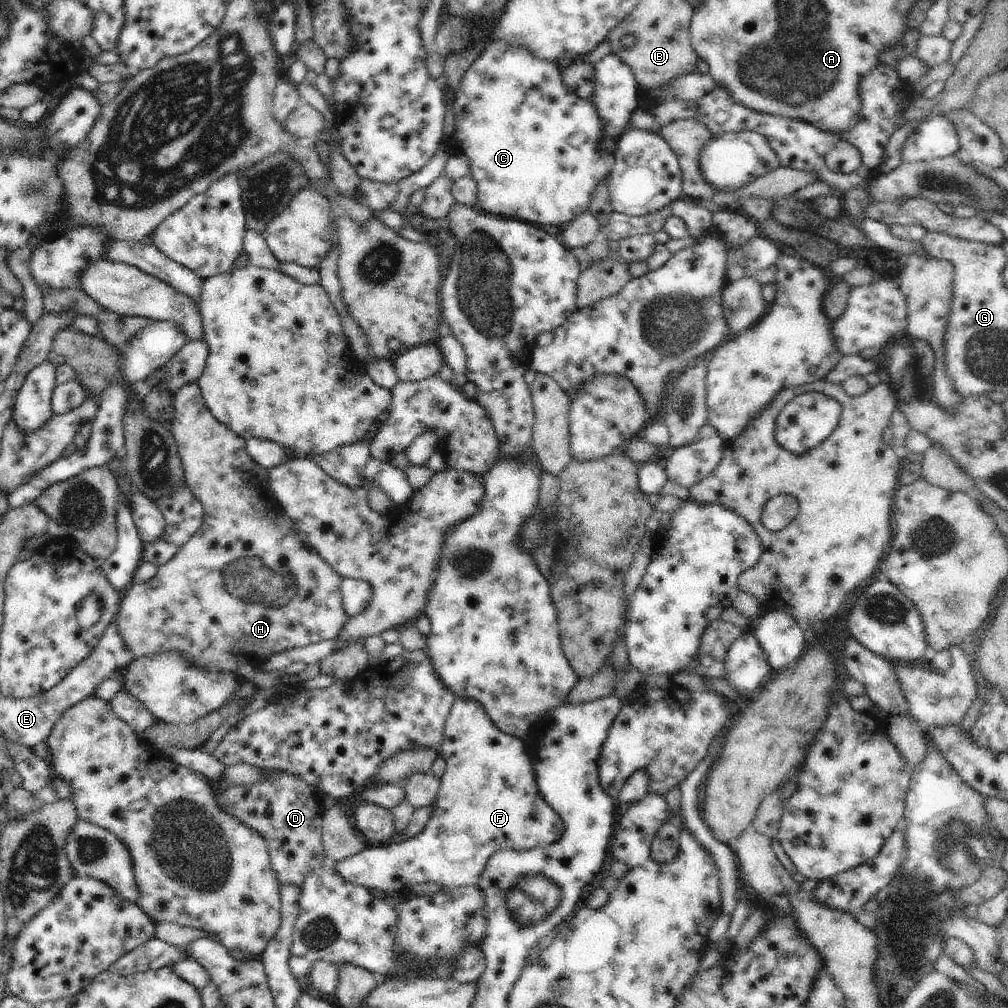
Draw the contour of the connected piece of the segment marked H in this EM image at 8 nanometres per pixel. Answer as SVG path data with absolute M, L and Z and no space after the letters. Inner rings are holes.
M197 382L183 386L173 396L174 412L170 422L178 456L184 469L185 482L191 488L191 493L203 504L205 516L202 526L190 537L190 540L170 559L170 562L158 567L157 575L148 582L130 586L122 595L118 614L114 622L130 650L132 656L137 659L146 655L161 653L162 651L181 652L191 663L206 669L207 671L222 671L236 674L237 667L248 663L258 668L272 655L303 647L312 643L319 643L336 638L349 617L342 606L341 582L344 577L339 575L316 551L304 543L302 534L293 528L293 522L280 510L279 503L269 494L268 480L269 469L264 468L247 453L247 439L236 434L223 422L220 422L206 406L200 385Z

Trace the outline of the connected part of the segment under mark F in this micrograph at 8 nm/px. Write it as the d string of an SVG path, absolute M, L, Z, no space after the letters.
M457 698L445 724L443 743L437 752L446 763L441 783L433 802L433 813L426 828L412 838L393 839L383 845L369 844L362 852L336 863L336 872L348 882L377 888L384 893L409 894L410 886L436 882L455 889L477 885L485 864L499 850L525 851L547 847L563 835L563 820L544 802L537 785L532 759L523 739L503 733L488 716L481 702L473 698Z

